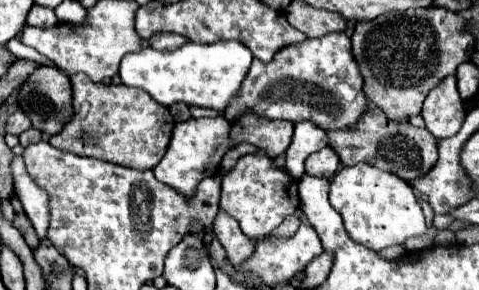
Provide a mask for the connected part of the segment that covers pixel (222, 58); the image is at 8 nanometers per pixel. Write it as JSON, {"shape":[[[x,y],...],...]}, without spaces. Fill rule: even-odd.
{"shape":[[[187,41],[175,51],[155,51],[151,47],[143,47],[141,51],[127,53],[121,59],[119,77],[123,85],[147,91],[163,107],[185,103],[187,107],[203,107],[223,113],[229,107],[229,101],[239,93],[251,61],[251,51],[239,41],[217,41],[211,45]]]}

